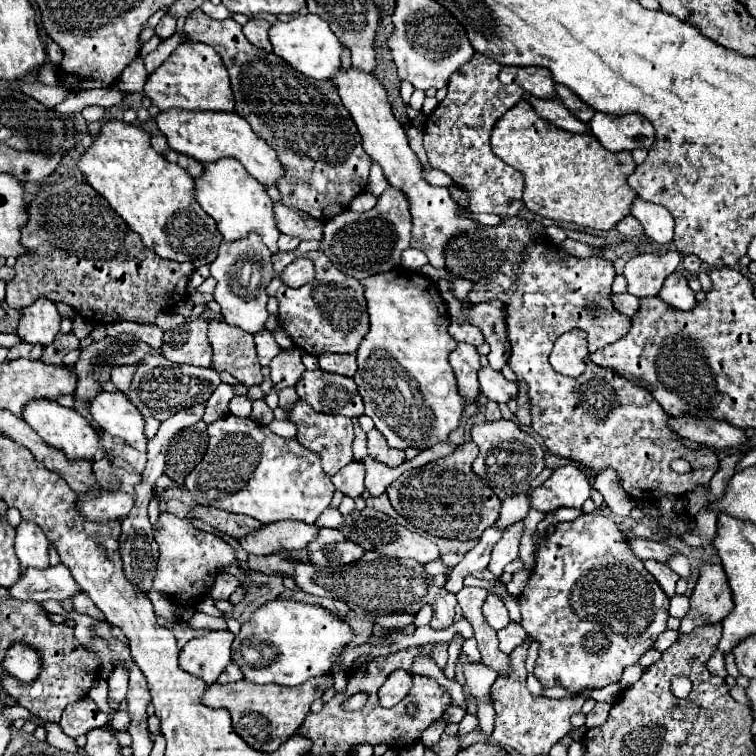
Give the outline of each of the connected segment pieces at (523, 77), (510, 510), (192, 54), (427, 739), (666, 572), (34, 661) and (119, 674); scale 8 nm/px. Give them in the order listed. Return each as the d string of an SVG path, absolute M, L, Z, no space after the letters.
M502 67L500 71L502 83L518 83L526 93L540 99L556 99L554 79L544 67Z
M520 493L520 495L512 495L508 497L508 501L502 501L502 511L500 511L500 517L496 521L498 527L508 527L516 521L522 521L528 513L528 495L526 493Z
M184 41L146 81L144 93L160 111L234 111L234 95L222 59L212 45L198 41Z
M436 721L436 723L432 723L432 725L422 733L420 742L426 747L436 745L438 739L440 739L440 735L442 735L444 725L446 725L446 721Z
M654 559L644 561L644 567L646 567L646 571L648 571L650 575L654 575L654 579L662 585L662 589L664 589L664 593L666 593L668 597L672 597L672 595L676 593L676 591L674 591L674 587L676 587L678 575L676 575L670 567L666 567L664 563L654 561Z
M16 643L8 649L6 659L4 659L4 669L8 673L12 673L14 677L18 677L20 681L28 683L32 679L38 677L40 673L40 659L38 653L32 651L32 647Z
M116 669L110 679L108 679L108 693L110 693L110 701L118 705L118 709L114 713L120 713L120 703L126 697L126 685L128 685L128 673L124 669Z

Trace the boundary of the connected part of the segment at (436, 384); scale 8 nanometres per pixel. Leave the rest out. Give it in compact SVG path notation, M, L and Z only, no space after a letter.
M402 267L362 279L362 285L366 285L370 331L356 353L358 371L354 375L354 381L358 385L358 393L364 399L366 415L372 417L376 429L386 437L390 447L416 447L424 451L436 443L446 441L448 435L460 427L462 415L468 405L480 401L468 401L460 395L456 377L448 365L448 355L456 347L456 341L448 333L450 319L446 315L444 299L438 289L434 291L434 285L428 277L420 273L410 273Z

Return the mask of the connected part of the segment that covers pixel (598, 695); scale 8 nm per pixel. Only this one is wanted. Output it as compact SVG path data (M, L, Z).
M612 683L612 685L606 685L606 687L602 687L602 689L594 689L590 697L592 697L592 699L596 699L596 701L614 703L614 701L620 697L620 693L622 693L620 683Z

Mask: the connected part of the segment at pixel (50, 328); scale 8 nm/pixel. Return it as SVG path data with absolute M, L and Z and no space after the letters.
M40 297L34 305L24 307L24 315L18 325L18 335L26 343L50 345L60 331L60 313L50 299Z

